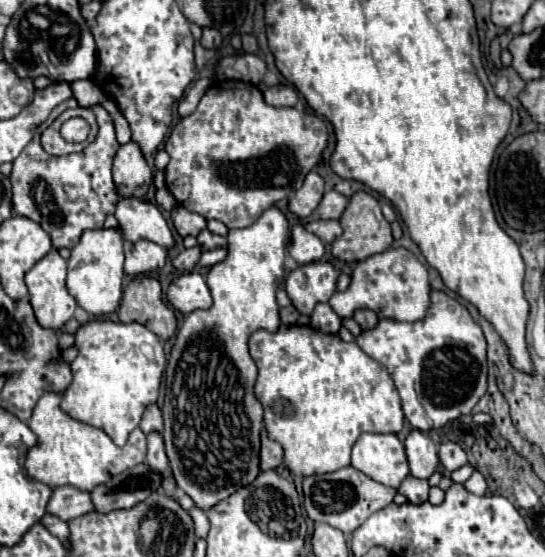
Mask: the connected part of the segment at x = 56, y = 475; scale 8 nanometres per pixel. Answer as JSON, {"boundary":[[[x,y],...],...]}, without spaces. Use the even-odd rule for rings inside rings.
{"boundary":[[[45,392],[37,402],[33,416],[29,418],[29,428],[37,434],[37,444],[29,450],[25,458],[25,470],[33,480],[45,482],[51,488],[57,486],[75,486],[79,490],[91,492],[93,488],[109,482],[113,476],[119,476],[127,468],[141,464],[147,452],[145,434],[137,428],[123,448],[115,446],[113,440],[99,428],[73,420],[61,410],[61,394]]]}

